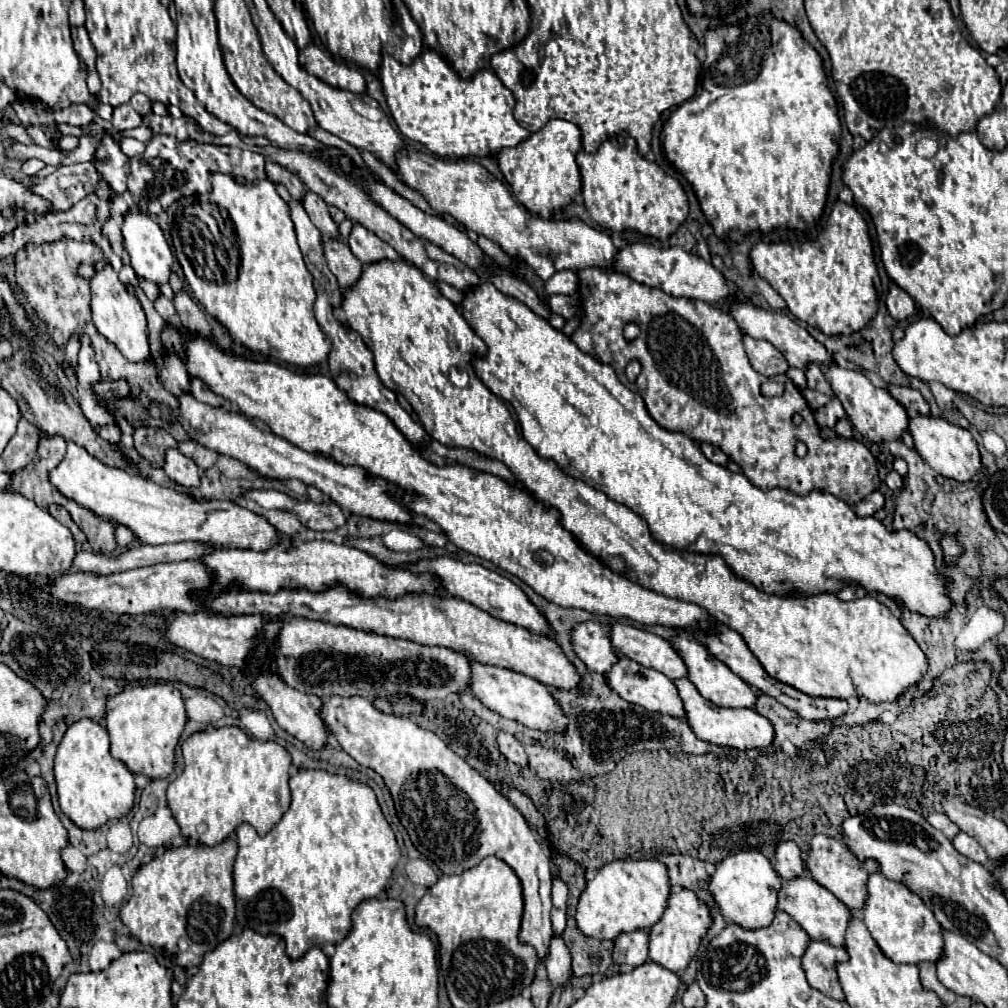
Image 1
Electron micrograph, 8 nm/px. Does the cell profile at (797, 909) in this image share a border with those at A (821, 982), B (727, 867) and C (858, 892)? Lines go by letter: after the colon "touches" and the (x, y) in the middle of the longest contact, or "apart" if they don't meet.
A: touches (828, 942)
B: touches (777, 896)
C: touches (831, 892)

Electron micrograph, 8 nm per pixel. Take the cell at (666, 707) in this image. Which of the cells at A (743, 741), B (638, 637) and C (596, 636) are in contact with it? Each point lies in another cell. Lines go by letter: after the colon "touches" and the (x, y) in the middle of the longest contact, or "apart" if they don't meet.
A: touches (680, 698)
B: touches (648, 666)
C: touches (612, 665)

